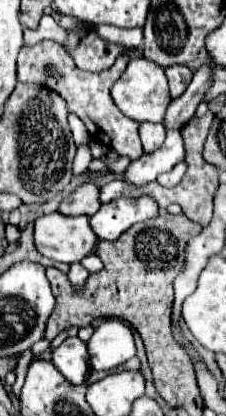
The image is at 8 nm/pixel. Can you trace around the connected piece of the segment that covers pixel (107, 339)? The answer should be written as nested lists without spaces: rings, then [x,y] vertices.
[[[104,319],[86,345],[92,371],[114,369],[136,355],[132,329],[120,319]]]

